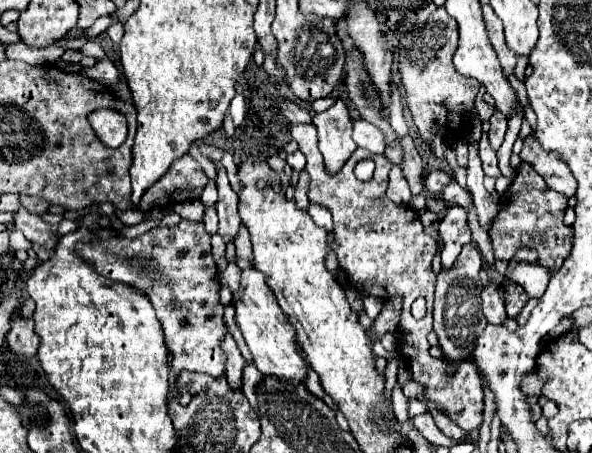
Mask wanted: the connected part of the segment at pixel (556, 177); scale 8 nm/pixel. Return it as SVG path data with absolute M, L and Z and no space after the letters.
M534 135L524 139L524 147L520 151L520 159L534 167L538 175L544 177L548 189L562 193L566 197L576 195L576 179L570 173L568 165L562 161L558 153L544 151L542 145L538 145L538 139Z

